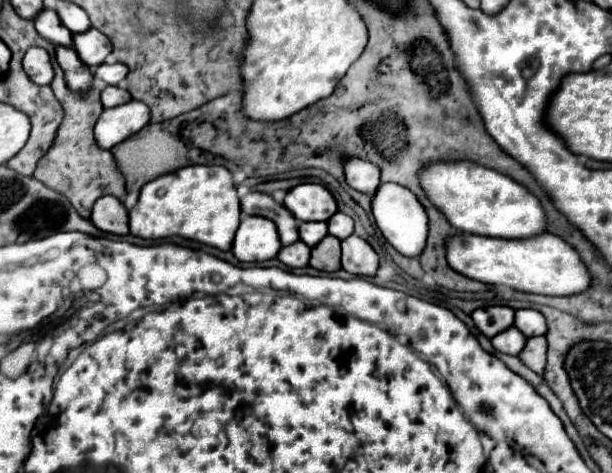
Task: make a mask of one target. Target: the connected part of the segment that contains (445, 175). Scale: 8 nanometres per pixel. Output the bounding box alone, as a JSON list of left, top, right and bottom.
[420,162,548,238]

